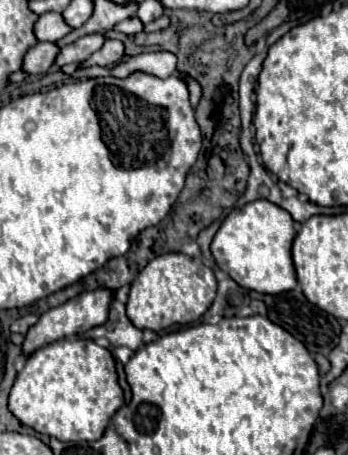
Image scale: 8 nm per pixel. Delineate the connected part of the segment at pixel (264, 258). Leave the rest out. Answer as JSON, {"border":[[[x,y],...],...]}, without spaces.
{"border":[[[257,199],[227,215],[211,243],[211,253],[219,269],[225,271],[237,285],[257,293],[277,295],[297,287],[297,275],[291,259],[293,239],[295,221],[291,215],[271,201]]]}

